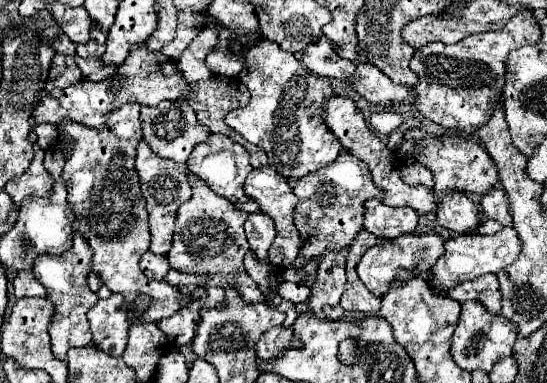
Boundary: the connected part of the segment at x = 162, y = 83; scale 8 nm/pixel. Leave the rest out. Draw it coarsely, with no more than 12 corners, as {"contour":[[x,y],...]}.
{"contour":[[132,47],[116,75],[44,97],[36,123],[102,129],[126,103],[156,107],[192,89],[172,59]]}

